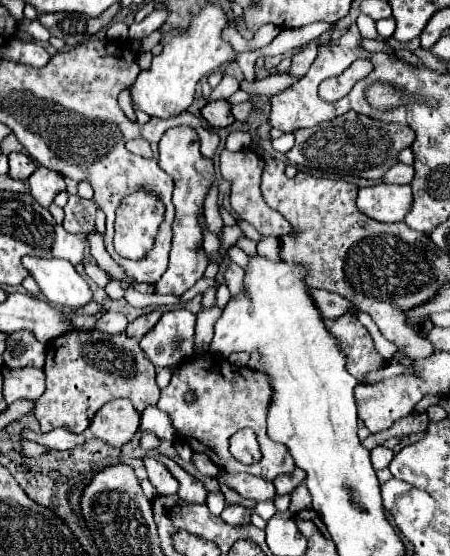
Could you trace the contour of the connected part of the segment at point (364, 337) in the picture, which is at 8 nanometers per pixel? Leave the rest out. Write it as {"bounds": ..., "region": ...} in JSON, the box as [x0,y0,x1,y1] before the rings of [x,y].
{"bounds":[325,314,385,380],"region":[[[343,314],[331,322],[325,322],[327,330],[339,340],[339,348],[345,352],[347,370],[361,380],[367,372],[383,368],[385,360],[377,352],[371,334],[351,314]]]}

